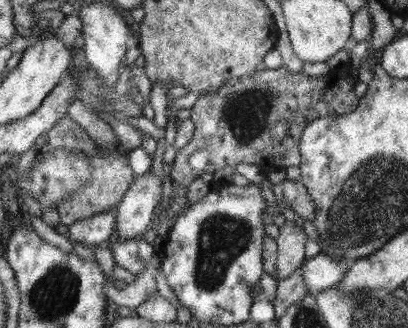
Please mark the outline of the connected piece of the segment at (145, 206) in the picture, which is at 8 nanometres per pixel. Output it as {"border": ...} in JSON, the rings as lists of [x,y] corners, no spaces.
{"border":[[[152,171],[135,175],[126,194],[116,206],[117,219],[113,239],[140,238],[149,229],[155,228],[154,208],[162,196],[162,180]]]}

